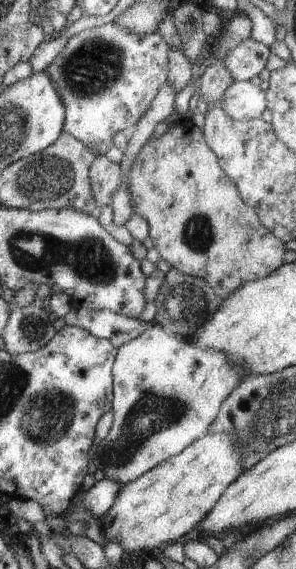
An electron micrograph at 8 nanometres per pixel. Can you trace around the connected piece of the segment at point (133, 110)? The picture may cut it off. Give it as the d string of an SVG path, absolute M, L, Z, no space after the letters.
M114 20L72 35L60 54L45 68L60 100L65 103L63 132L83 142L98 156L105 156L112 147L112 138L116 132L134 126L150 108L160 87L167 82L170 51L171 48L158 31L139 35L131 33Z

